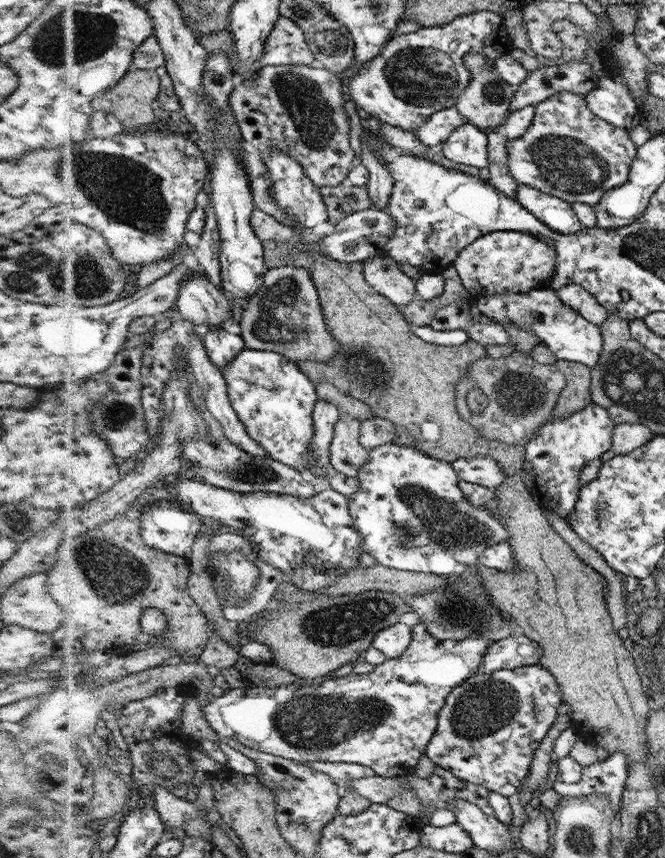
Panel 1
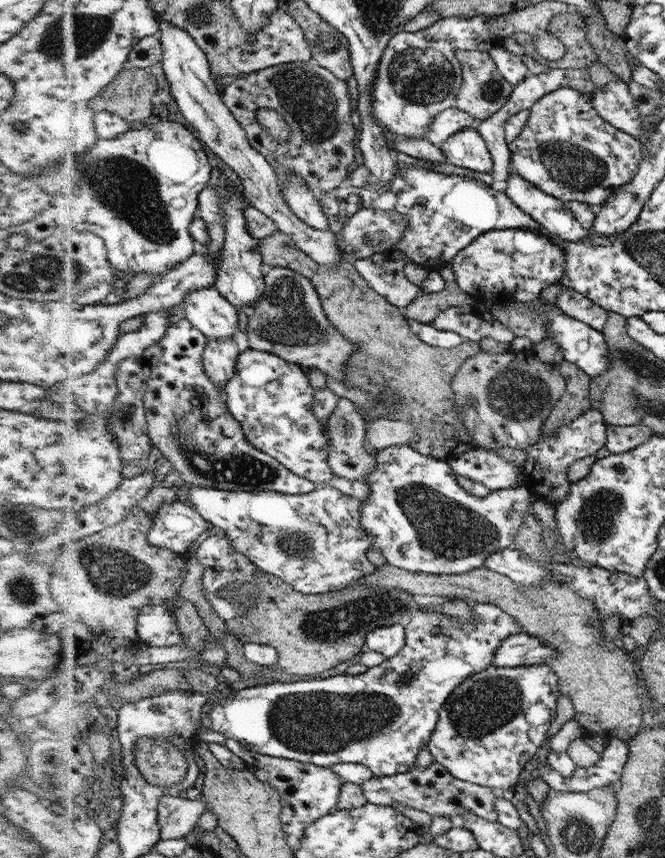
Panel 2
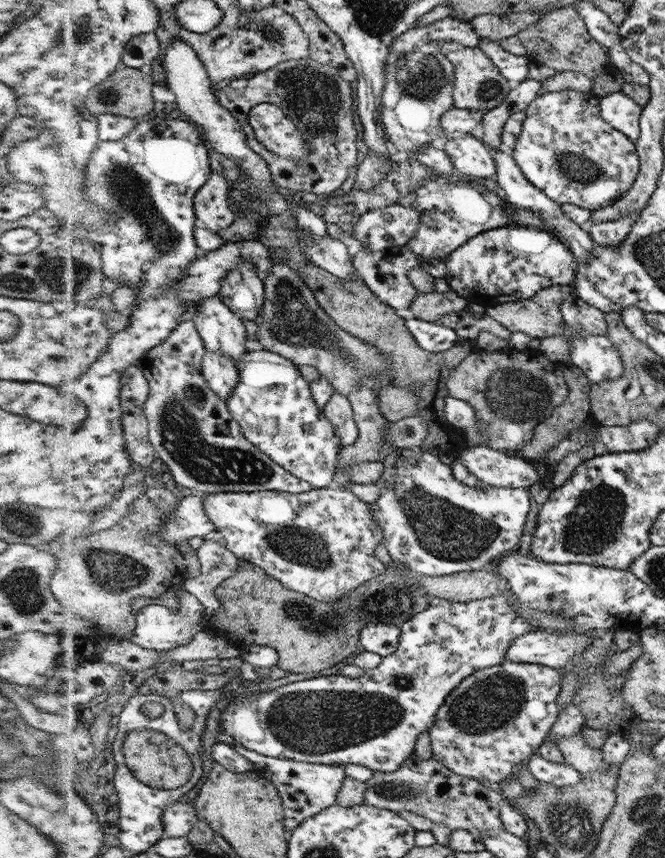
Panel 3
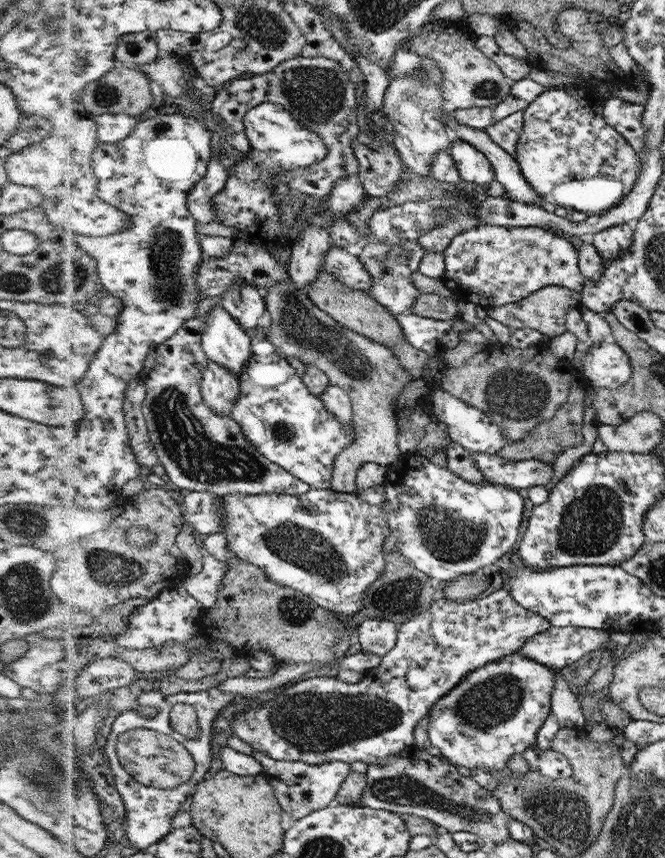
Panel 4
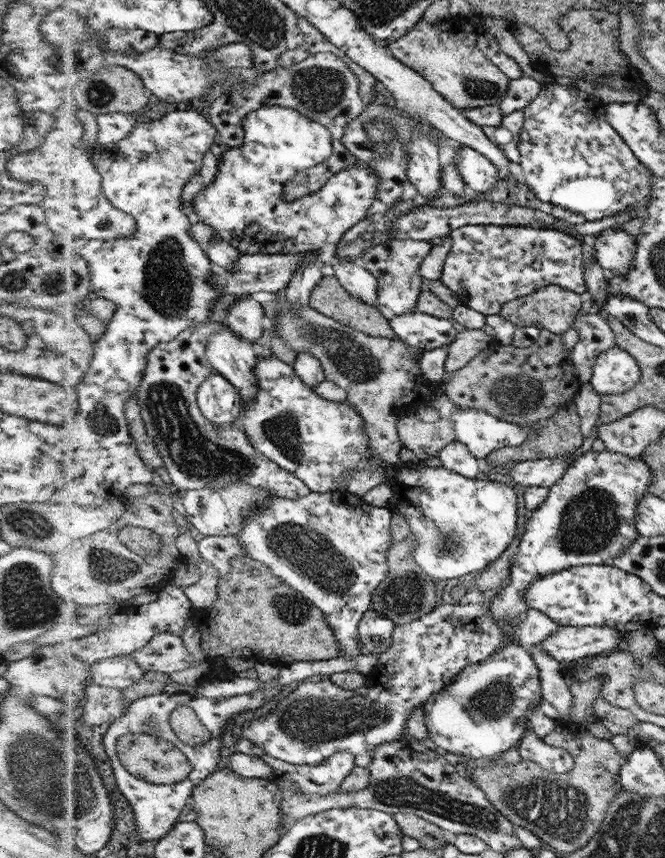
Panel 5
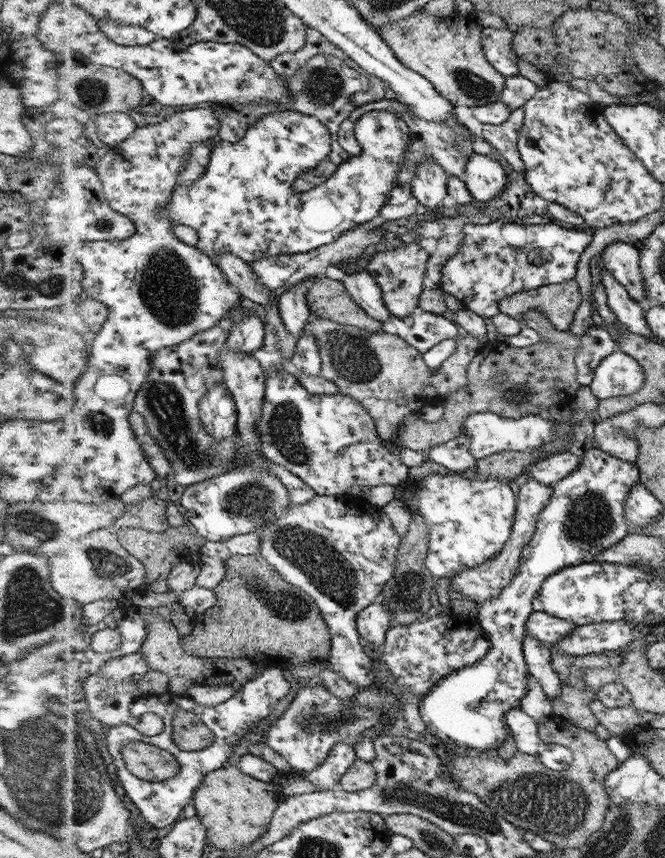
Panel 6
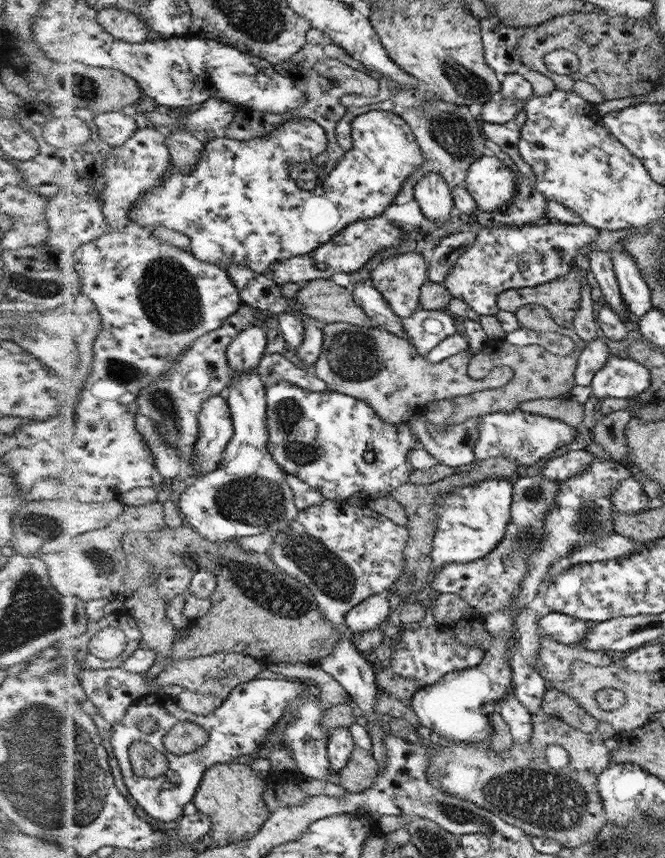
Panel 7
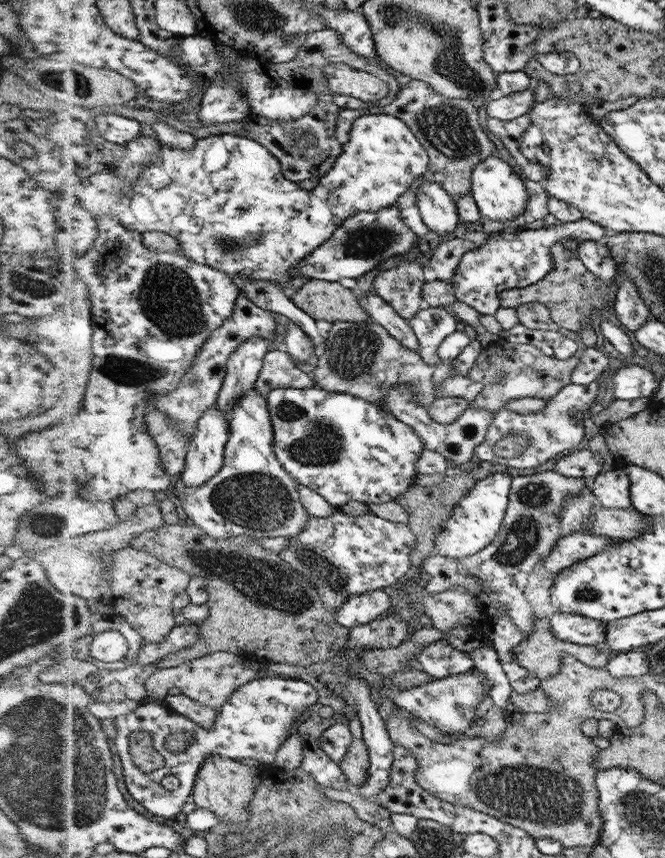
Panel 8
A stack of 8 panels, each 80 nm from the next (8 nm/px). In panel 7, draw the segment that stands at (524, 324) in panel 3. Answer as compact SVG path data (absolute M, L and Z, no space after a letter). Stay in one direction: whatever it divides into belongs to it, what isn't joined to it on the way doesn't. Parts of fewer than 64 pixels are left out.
M579 266L572 268L561 279L552 280L538 287L511 289L500 294L497 310L515 313L527 304L537 304L547 308L554 322L562 328L572 329L573 318L580 308Z

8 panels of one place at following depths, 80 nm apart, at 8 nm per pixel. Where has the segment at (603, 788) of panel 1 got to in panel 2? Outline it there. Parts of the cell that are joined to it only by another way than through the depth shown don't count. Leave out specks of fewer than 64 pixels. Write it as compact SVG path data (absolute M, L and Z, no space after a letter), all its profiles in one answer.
M613 738L605 744L603 757L596 765L576 767L569 777L561 775L544 762L536 764L536 772L555 791L584 792L610 785L617 787L628 756L629 746L623 740Z

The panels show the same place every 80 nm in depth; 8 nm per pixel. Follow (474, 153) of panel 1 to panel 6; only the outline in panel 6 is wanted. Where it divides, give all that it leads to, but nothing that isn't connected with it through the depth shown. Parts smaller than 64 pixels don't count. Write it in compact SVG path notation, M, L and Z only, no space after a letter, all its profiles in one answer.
M476 153L468 159L462 180L476 202L486 203L504 191L508 176L500 162Z

